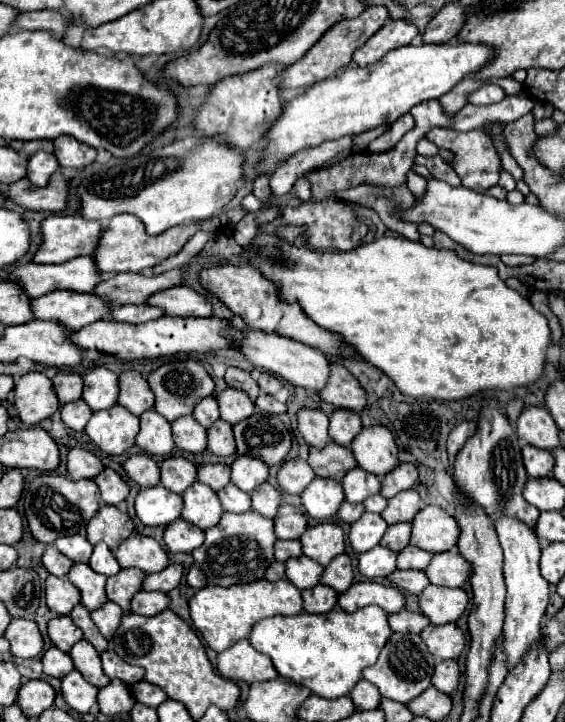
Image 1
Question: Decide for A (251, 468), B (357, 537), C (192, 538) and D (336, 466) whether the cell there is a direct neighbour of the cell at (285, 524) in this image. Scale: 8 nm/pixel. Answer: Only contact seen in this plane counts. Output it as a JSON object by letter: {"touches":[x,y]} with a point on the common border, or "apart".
{"A":"apart","B":"apart","C":"apart","D":"apart"}

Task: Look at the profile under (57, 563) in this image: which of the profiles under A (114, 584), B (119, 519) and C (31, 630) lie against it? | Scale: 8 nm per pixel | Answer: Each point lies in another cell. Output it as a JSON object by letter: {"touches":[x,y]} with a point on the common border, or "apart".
{"A":"apart","B":"apart","C":"apart"}

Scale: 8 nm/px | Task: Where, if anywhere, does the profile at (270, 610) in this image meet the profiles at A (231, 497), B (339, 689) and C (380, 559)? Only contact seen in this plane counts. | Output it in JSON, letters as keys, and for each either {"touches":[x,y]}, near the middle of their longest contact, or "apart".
{"A":"apart","B":{"touches":[272,616]},"C":"apart"}

